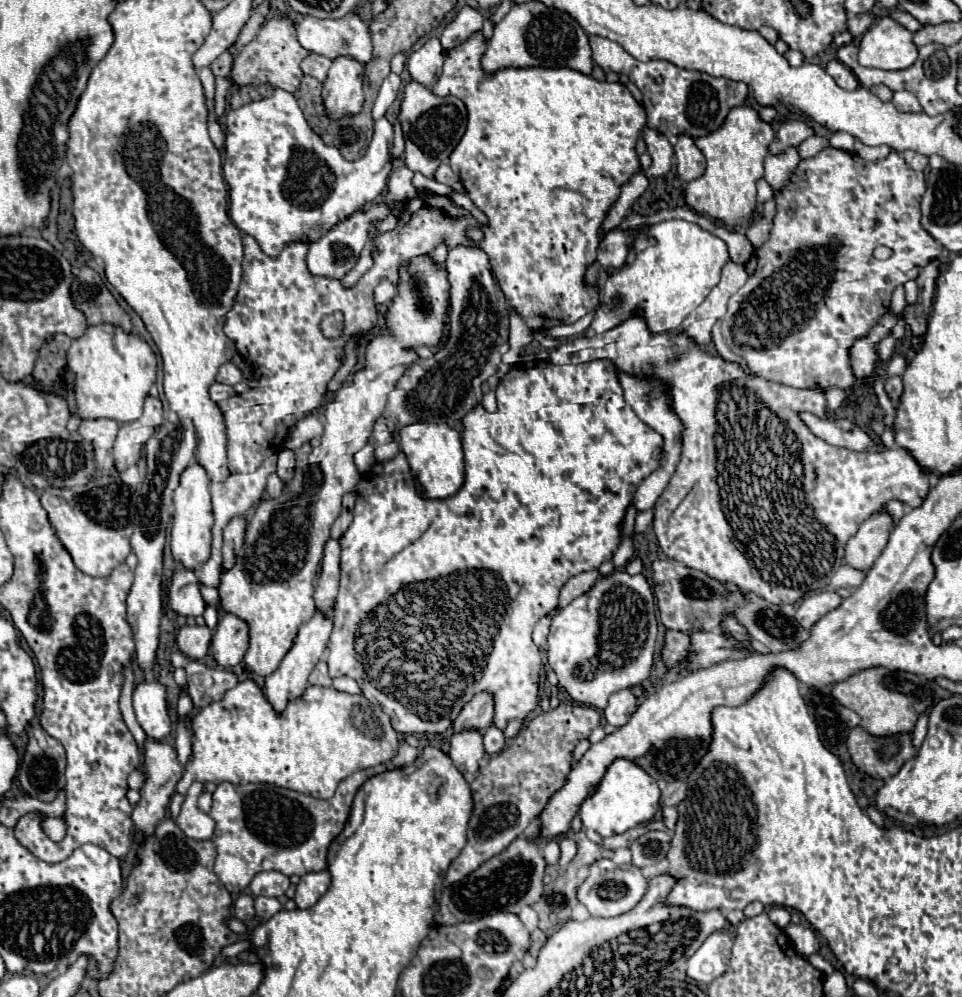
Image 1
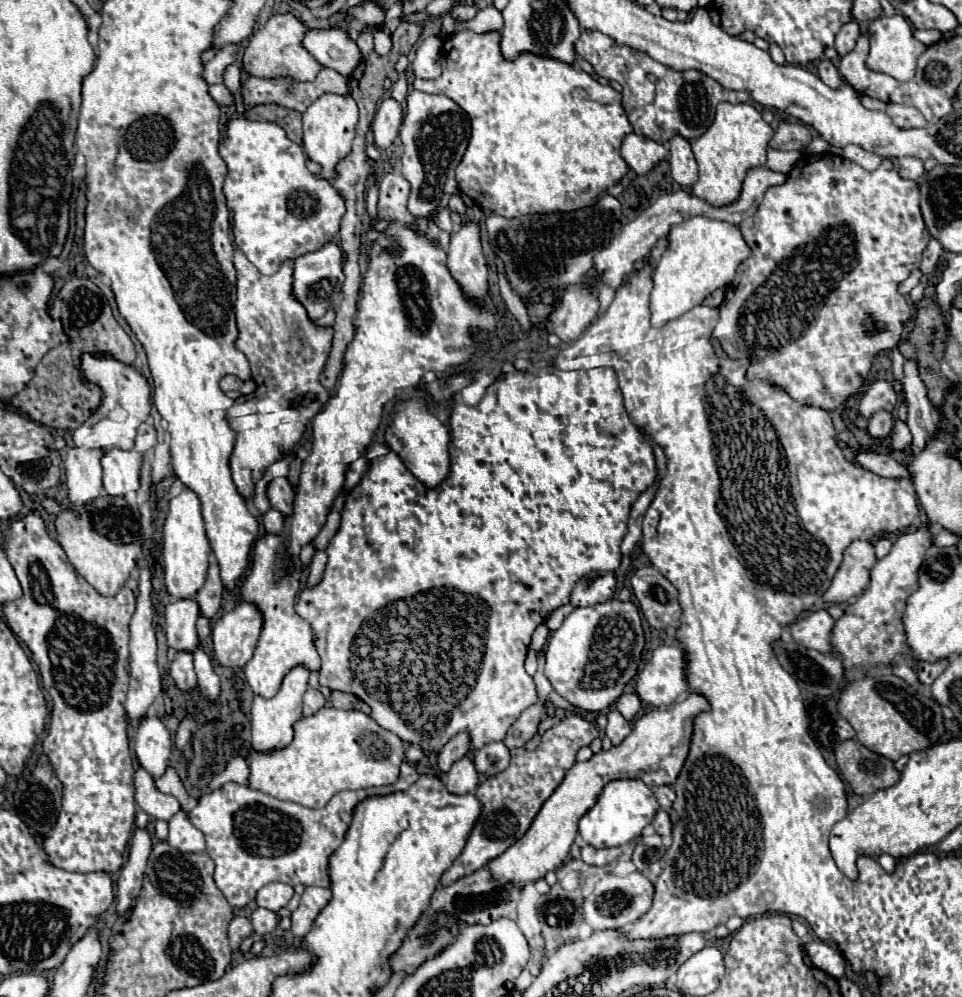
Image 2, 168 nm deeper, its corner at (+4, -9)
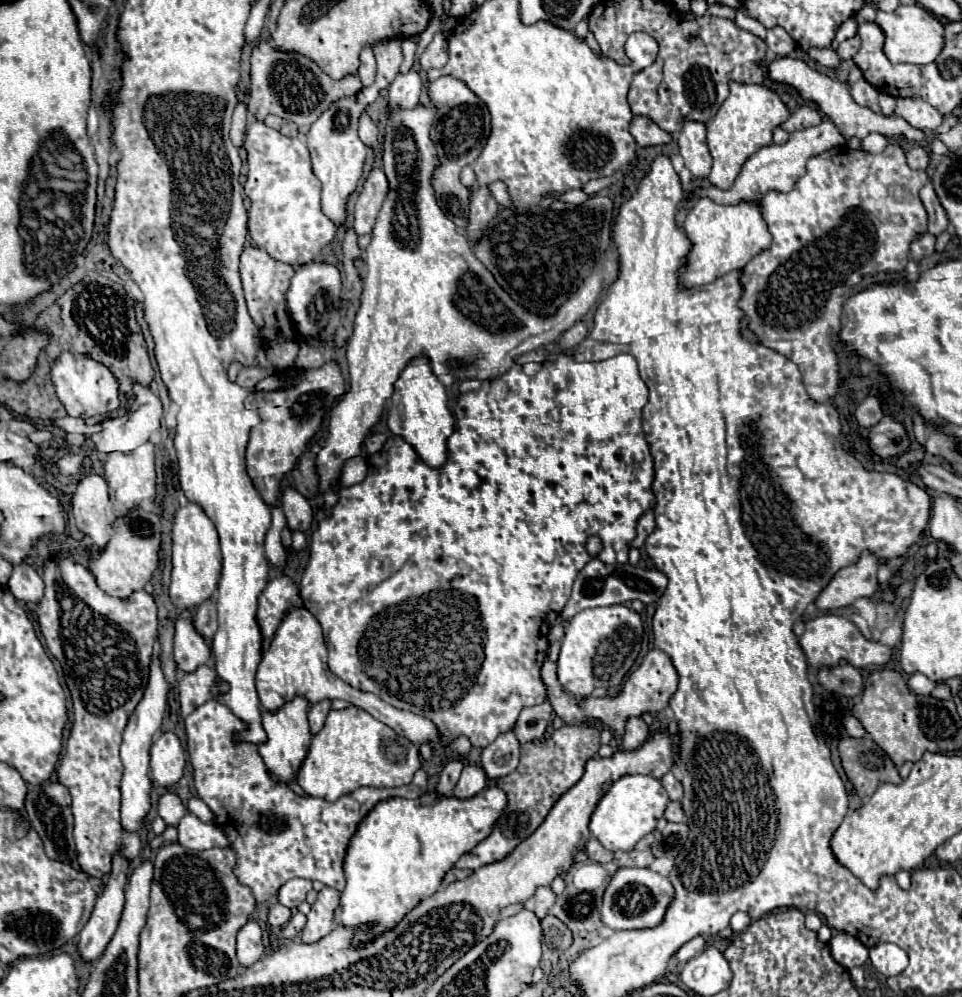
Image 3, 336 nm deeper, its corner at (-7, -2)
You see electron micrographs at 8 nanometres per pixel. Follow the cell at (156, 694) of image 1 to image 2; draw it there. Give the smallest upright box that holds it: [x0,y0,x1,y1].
[134,717,172,779]

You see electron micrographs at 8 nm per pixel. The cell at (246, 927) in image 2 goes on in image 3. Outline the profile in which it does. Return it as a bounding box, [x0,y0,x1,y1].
[237,920,263,966]

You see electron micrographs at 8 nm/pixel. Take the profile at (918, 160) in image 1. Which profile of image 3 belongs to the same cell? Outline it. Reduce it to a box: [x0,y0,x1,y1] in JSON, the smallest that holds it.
[907,144,931,170]

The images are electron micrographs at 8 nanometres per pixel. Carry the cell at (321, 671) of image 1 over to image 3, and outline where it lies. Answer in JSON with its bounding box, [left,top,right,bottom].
[309,700,331,732]

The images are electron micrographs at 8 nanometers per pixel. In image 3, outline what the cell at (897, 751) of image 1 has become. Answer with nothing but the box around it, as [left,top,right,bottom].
[839,736,903,800]

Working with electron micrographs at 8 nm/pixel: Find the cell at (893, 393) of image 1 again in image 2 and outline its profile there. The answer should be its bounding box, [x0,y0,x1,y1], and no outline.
[868,411,894,439]

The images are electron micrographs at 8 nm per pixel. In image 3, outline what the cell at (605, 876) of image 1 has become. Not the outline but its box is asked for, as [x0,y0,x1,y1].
[601,868,673,930]

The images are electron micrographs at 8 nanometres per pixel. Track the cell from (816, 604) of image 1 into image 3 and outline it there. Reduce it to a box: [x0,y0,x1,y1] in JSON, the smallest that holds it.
[799,614,891,672]

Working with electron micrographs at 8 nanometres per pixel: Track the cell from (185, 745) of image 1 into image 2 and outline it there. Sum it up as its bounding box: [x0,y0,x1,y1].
[168,813,204,853]

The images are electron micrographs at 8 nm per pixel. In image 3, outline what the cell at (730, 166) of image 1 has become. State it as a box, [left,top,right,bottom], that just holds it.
[707,82,789,190]

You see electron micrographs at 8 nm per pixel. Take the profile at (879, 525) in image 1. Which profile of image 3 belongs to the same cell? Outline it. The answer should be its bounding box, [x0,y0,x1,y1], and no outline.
[815,550,879,610]

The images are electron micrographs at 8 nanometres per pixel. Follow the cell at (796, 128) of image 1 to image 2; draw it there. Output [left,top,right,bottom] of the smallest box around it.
[770,121,812,151]

